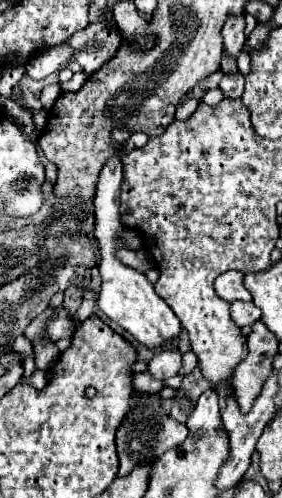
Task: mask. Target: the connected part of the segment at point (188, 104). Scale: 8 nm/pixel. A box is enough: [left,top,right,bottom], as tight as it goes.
[176,98,198,120]

